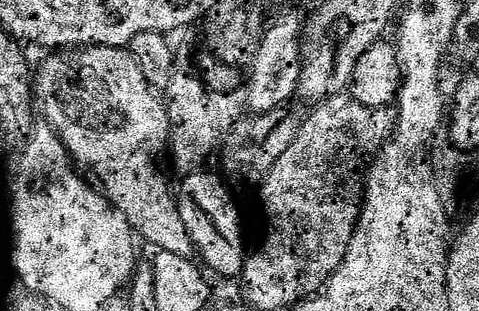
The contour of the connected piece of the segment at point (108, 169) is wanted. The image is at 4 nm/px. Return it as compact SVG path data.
M80 45L73 51L76 51L73 55L49 54L52 56L41 65L40 76L37 79L35 76L34 99L39 110L40 107L44 110L45 121L56 130L73 164L95 180L100 194L121 216L128 218L134 230L145 234L150 242L158 243L161 251L191 256L194 248L182 225L173 192L168 192L168 183L162 176L152 175L152 155L158 154L160 147L168 146L167 109L161 96L143 76L138 61L128 49Z

